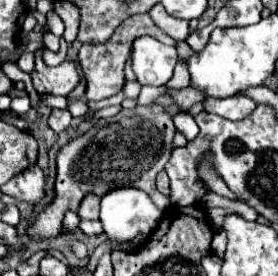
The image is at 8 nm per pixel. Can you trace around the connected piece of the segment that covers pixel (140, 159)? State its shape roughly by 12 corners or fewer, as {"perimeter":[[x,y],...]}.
{"perimeter":[[121,109],[59,149],[55,199],[27,229],[55,239],[89,193],[159,195],[177,129]]}

